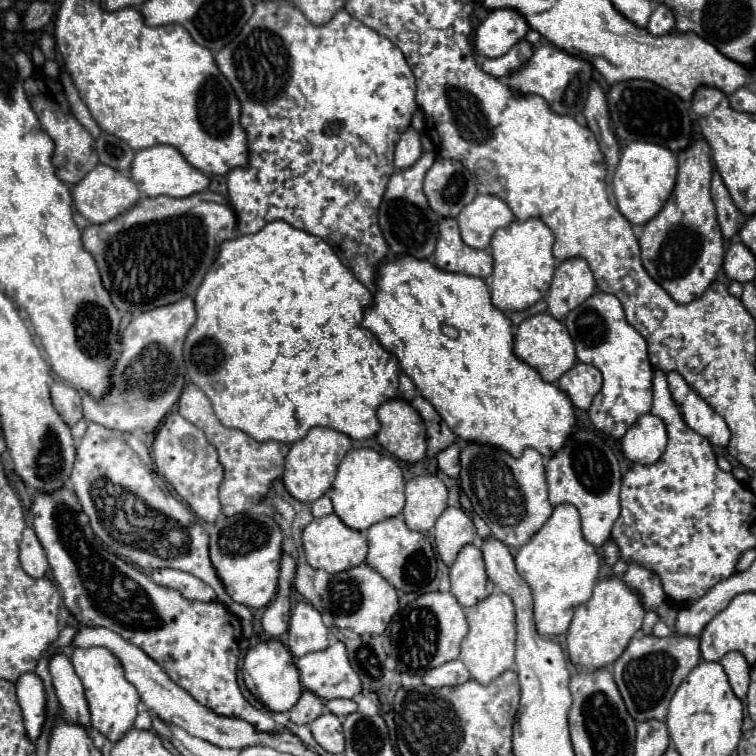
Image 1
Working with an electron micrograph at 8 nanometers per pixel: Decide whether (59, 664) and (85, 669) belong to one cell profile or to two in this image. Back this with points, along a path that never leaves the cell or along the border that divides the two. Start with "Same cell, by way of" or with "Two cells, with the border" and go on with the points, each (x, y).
Two cells, with the border (71, 659), (76, 675), (78, 675), (84, 686), (84, 693), (90, 712), (91, 731)

